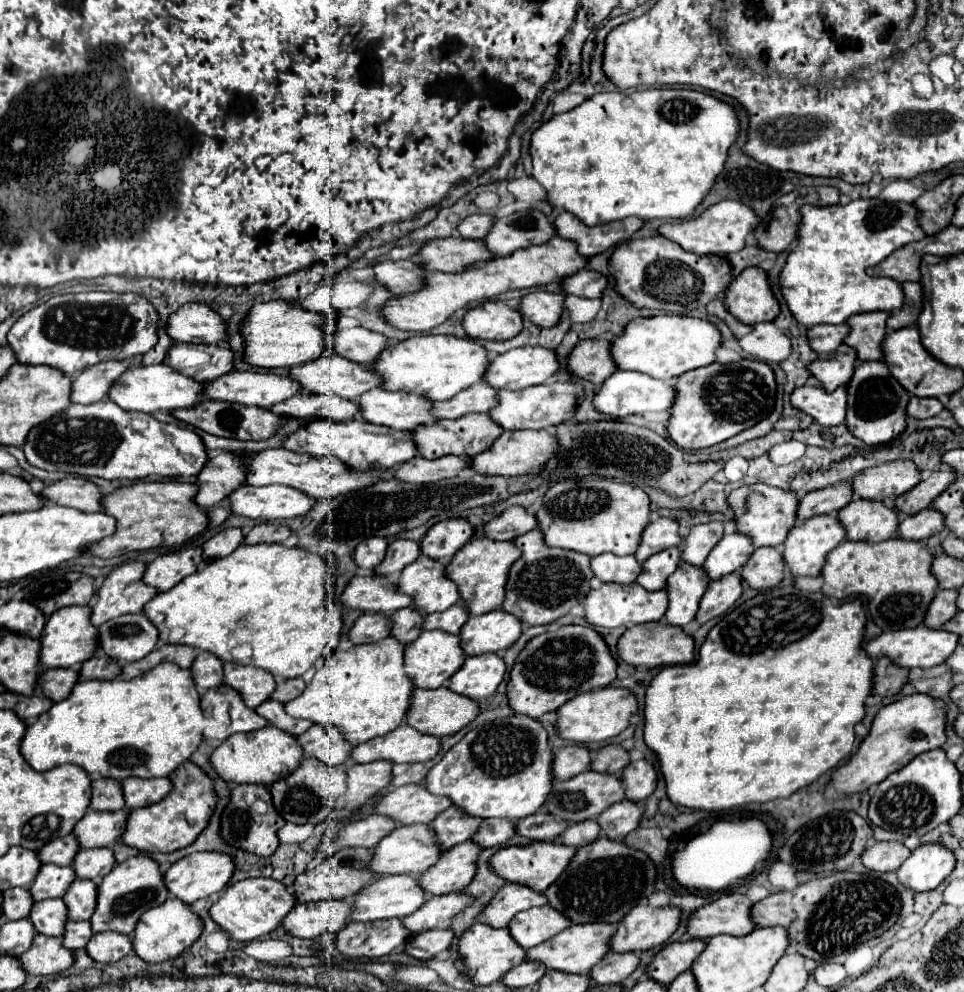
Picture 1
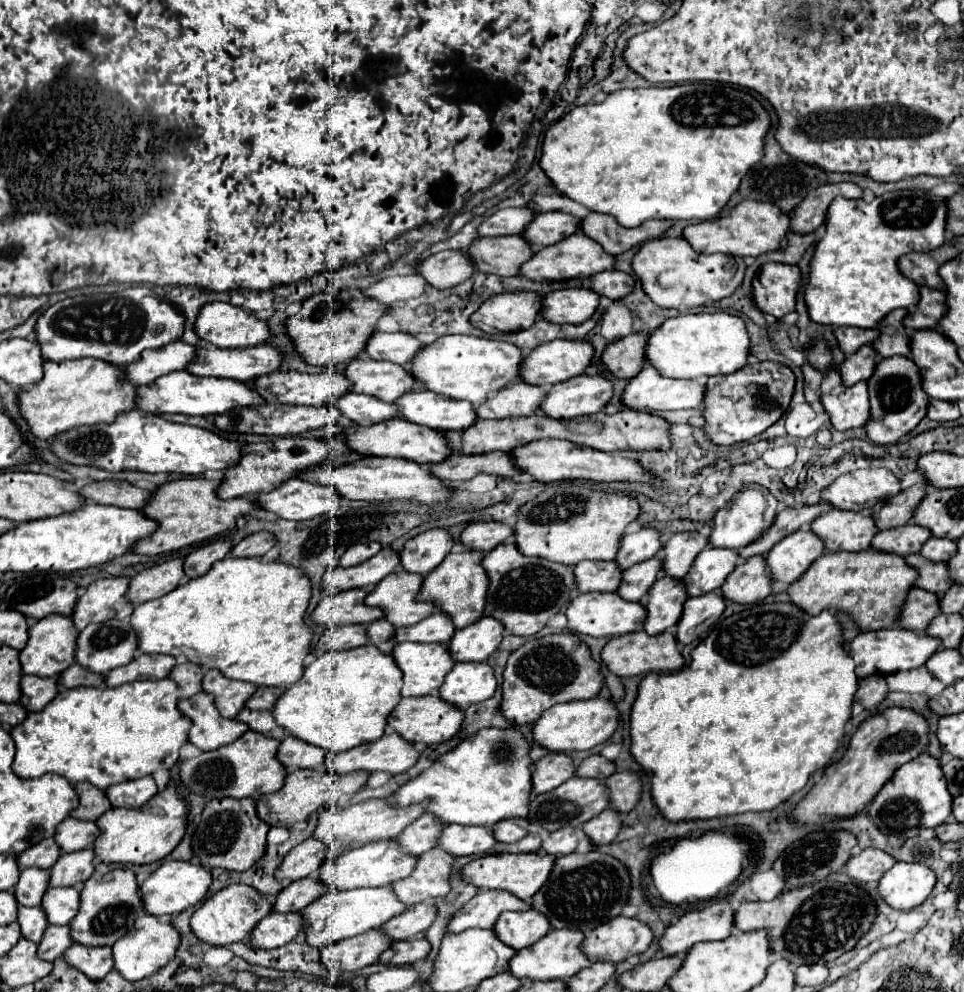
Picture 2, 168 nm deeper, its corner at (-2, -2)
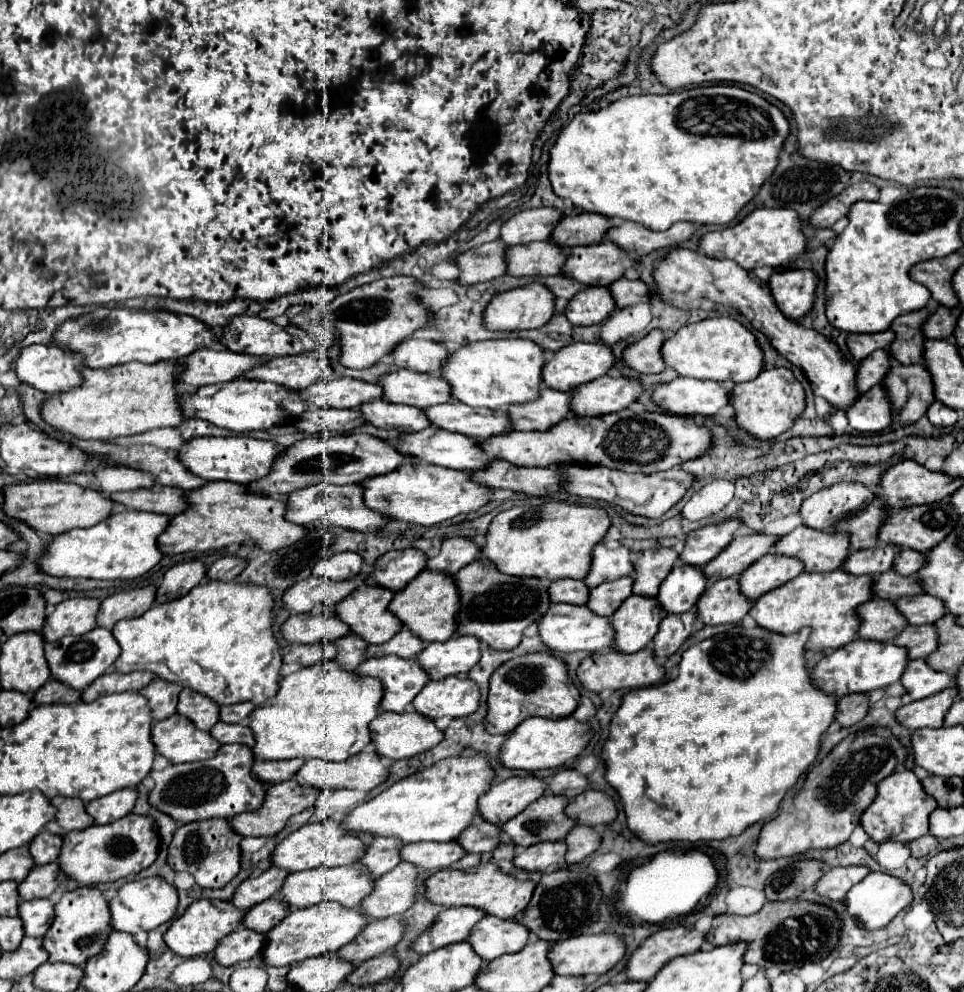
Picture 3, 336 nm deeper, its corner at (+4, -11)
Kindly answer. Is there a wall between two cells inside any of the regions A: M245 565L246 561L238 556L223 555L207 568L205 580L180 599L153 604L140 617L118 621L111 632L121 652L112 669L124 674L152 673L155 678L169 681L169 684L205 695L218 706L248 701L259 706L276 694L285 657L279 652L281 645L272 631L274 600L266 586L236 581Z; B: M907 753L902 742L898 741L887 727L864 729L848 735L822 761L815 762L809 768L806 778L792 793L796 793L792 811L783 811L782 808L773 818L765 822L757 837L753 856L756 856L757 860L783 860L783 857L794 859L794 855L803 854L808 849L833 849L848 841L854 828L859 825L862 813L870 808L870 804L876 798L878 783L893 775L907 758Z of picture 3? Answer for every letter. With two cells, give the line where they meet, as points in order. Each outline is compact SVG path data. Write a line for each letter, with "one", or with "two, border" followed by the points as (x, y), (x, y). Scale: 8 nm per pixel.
A: two, border (205, 579), (220, 581), (235, 581)
B: one

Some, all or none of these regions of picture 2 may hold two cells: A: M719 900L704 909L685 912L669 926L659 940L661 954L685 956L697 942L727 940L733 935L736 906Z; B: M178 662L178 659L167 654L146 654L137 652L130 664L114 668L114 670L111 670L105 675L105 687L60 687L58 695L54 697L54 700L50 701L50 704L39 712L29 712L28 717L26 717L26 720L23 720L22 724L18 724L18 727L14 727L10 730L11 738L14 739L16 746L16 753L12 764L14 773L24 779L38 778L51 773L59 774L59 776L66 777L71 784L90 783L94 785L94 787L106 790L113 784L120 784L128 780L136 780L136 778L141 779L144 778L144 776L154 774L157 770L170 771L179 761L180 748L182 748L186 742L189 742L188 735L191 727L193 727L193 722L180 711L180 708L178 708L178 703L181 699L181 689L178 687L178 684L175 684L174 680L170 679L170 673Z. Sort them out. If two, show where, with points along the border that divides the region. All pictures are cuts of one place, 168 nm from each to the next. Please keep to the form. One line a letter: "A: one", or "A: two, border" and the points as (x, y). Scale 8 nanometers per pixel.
A: one
B: two, border (169, 677), (158, 679), (138, 678), (120, 685), (105, 685)

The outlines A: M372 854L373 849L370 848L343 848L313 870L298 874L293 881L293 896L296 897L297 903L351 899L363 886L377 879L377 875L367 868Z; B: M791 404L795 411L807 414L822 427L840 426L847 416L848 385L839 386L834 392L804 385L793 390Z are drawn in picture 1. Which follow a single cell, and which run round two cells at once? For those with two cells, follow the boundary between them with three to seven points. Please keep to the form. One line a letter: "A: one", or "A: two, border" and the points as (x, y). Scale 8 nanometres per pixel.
A: one
B: one

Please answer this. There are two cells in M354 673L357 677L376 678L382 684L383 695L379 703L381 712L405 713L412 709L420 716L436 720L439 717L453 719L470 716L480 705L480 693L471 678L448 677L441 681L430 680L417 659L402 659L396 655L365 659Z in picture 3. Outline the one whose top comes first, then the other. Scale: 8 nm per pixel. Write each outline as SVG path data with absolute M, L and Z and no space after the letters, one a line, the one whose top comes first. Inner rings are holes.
M396 655L365 659L354 673L357 677L380 681L383 695L379 710L397 714L409 711L412 700L431 681L417 659L402 659Z
M453 676L441 681L428 681L412 700L411 709L433 720L446 716L462 718L478 709L480 697L479 689L471 678Z

